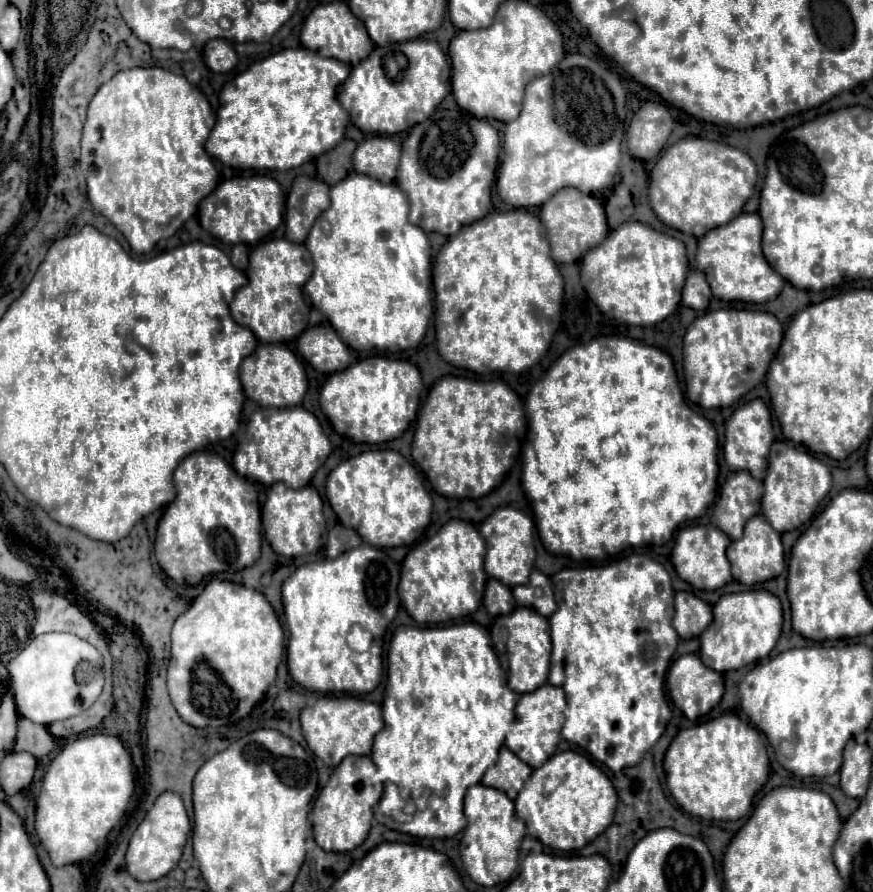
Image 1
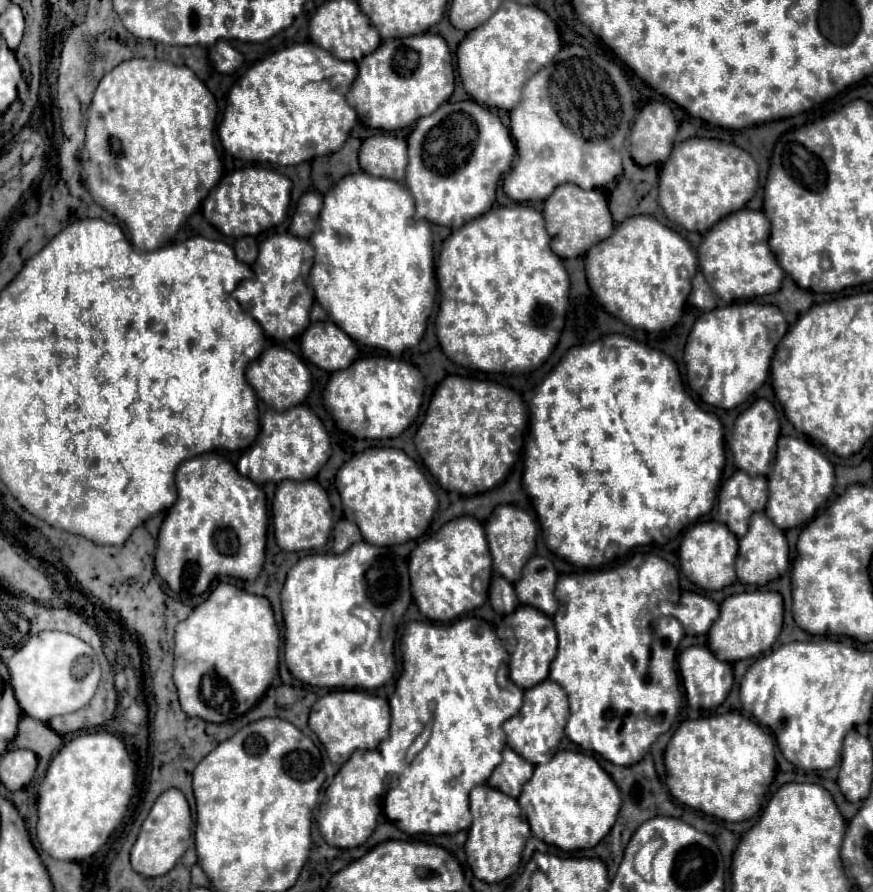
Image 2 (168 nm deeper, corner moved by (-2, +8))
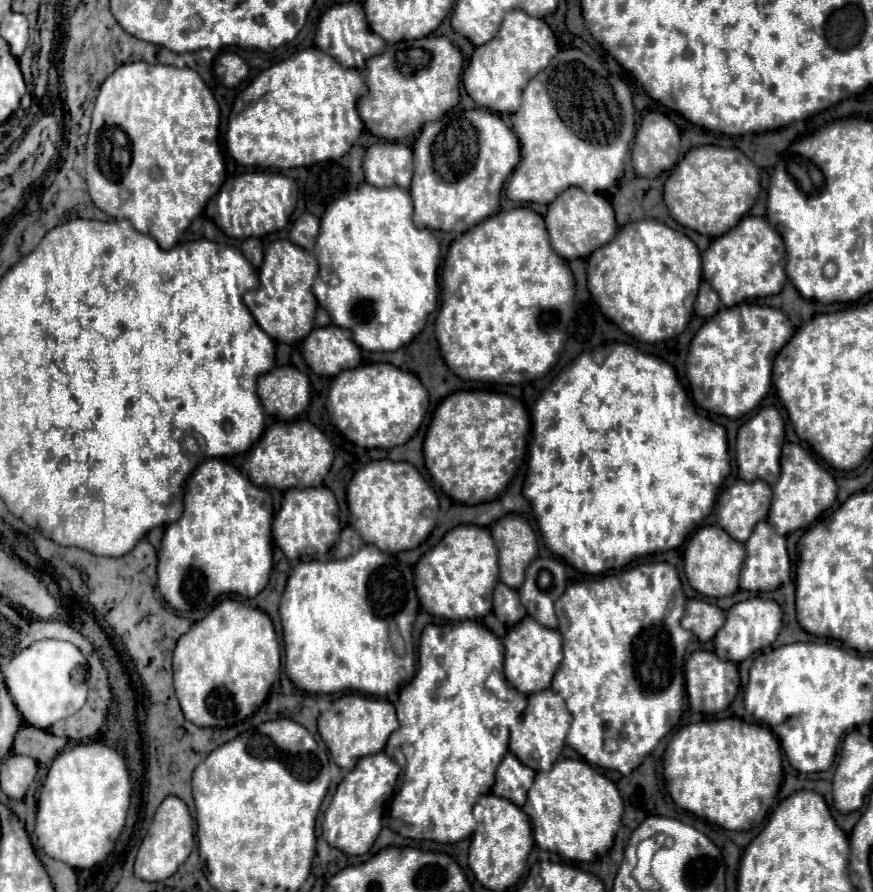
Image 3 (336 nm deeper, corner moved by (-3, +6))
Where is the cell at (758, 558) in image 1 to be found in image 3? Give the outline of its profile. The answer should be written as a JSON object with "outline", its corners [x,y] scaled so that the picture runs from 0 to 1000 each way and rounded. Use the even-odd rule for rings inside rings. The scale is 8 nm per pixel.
{"outline":[[[871,584],[859,604],[855,607],[855,629],[848,642],[848,660],[852,663],[889,663],[893,656],[905,654],[905,627],[900,618],[900,604],[889,600],[887,591],[877,584]]]}

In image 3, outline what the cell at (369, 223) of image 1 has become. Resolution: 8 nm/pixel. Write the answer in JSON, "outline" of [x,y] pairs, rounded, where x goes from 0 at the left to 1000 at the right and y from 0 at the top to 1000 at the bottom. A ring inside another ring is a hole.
{"outline":[[[415,205],[408,214],[399,214],[399,219],[392,219],[389,223],[385,223],[385,228],[380,228],[380,232],[376,232],[376,237],[371,239],[371,243],[367,248],[367,261],[364,261],[364,268],[360,275],[360,286],[364,290],[367,306],[362,311],[357,328],[362,331],[367,344],[371,344],[376,349],[383,364],[403,371],[403,380],[412,391],[454,393],[454,391],[467,387],[486,369],[490,353],[499,346],[499,340],[502,340],[502,311],[499,311],[499,306],[502,306],[502,295],[504,295],[504,272],[493,259],[479,259],[474,254],[474,250],[472,250],[472,223],[470,223],[470,216],[460,210],[433,212],[433,210],[422,207],[422,205]]]}

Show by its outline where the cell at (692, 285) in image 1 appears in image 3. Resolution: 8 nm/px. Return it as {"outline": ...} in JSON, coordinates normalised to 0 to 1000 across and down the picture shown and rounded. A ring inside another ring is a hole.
{"outline":[[[804,315],[800,333],[797,333],[797,342],[795,342],[797,353],[802,353],[802,355],[816,355],[822,346],[825,346],[825,335],[822,335],[820,326],[809,315]]]}

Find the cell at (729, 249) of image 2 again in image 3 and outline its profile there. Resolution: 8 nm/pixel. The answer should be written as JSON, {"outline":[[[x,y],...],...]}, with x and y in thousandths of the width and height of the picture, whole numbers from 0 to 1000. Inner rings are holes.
{"outline":[[[855,241],[838,259],[818,268],[804,284],[806,313],[820,322],[825,337],[832,344],[841,344],[850,337],[880,333],[896,326],[900,315],[900,277],[893,263],[882,254],[875,243]]]}

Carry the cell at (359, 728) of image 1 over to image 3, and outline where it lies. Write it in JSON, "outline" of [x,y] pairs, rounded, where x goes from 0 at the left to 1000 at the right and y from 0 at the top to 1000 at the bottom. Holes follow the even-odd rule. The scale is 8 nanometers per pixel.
{"outline":[[[394,779],[387,786],[383,786],[380,795],[371,797],[364,806],[364,820],[369,831],[376,835],[380,851],[387,860],[401,864],[408,860],[412,849],[428,846],[440,842],[442,831],[449,820],[458,815],[454,806],[454,795],[442,784],[428,784],[417,779]]]}

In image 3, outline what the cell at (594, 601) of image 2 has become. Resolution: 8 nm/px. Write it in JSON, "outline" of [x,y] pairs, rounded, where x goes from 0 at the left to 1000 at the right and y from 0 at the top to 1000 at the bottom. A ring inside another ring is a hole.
{"outline":[[[747,631],[747,633],[731,633],[717,640],[710,640],[706,645],[696,645],[687,651],[667,651],[667,654],[655,654],[651,656],[651,663],[646,663],[646,667],[637,674],[637,689],[639,689],[639,707],[644,710],[644,725],[646,725],[646,741],[641,746],[641,750],[635,757],[632,763],[632,772],[646,781],[651,797],[655,799],[658,808],[655,815],[651,820],[648,833],[662,844],[667,846],[676,858],[683,860],[692,860],[692,862],[706,862],[712,869],[722,869],[754,835],[754,831],[779,808],[781,802],[781,788],[784,788],[784,737],[786,737],[786,725],[790,721],[793,710],[786,707],[779,701],[779,694],[784,689],[784,678],[786,678],[786,669],[781,663],[781,654],[777,647],[777,640],[767,633],[767,631]],[[694,826],[703,826],[708,831],[708,842],[706,844],[694,844],[690,840],[690,833]]]}

